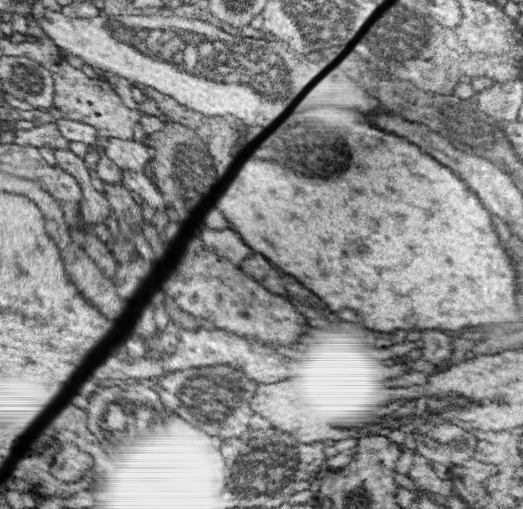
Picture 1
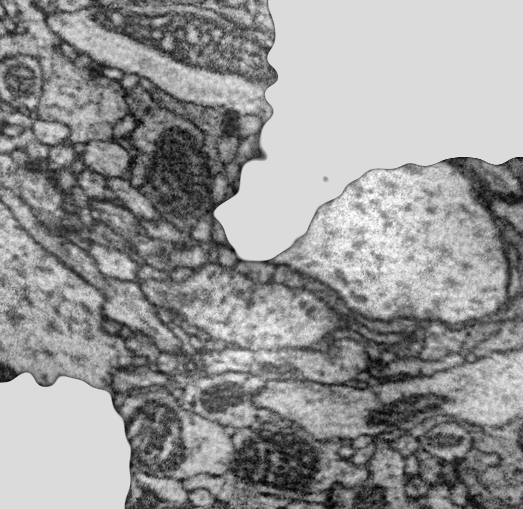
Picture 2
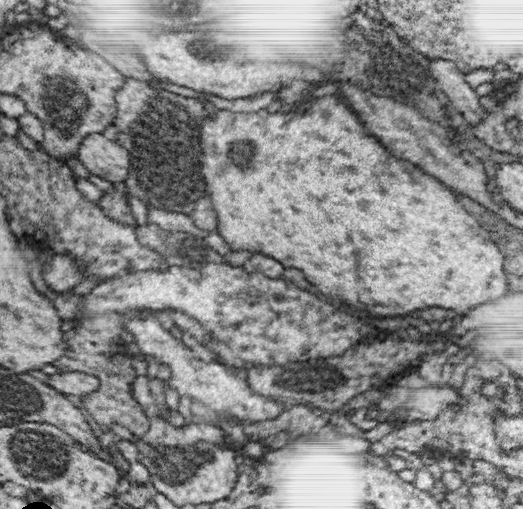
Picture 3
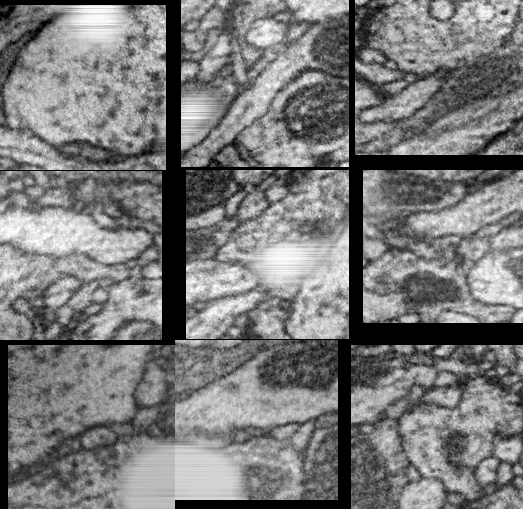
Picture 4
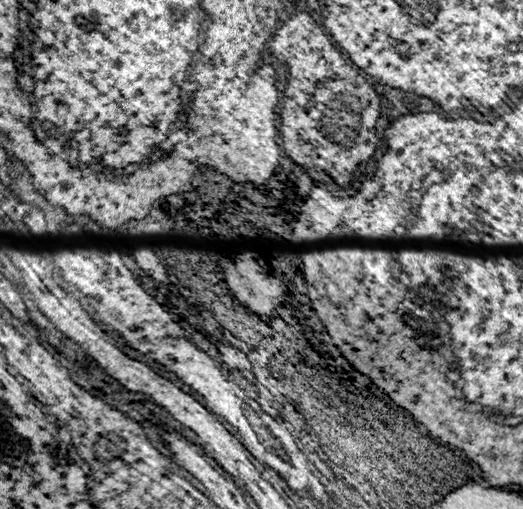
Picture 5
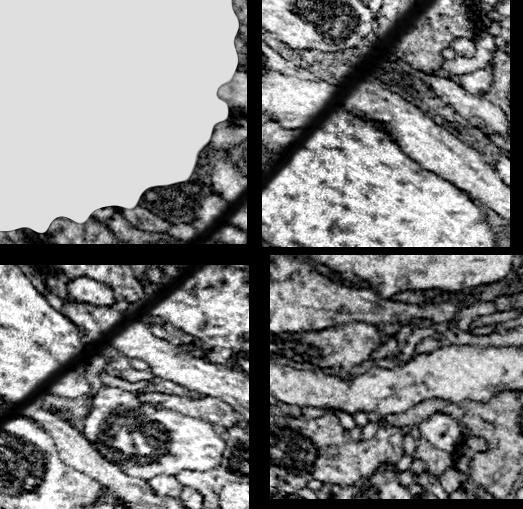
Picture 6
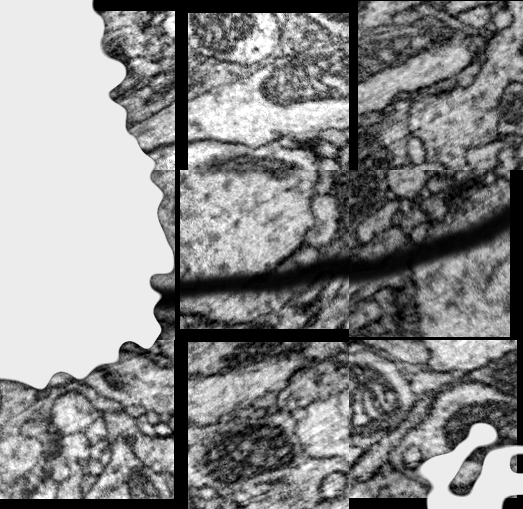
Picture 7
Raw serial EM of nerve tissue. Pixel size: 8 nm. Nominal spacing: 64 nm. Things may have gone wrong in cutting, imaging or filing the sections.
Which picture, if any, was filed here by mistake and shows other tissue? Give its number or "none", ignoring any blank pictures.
5

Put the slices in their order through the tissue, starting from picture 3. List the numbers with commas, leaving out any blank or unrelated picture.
3, 4, 6, 7, 2, 1

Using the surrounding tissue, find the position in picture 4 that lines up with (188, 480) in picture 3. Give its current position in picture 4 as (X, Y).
(518, 284)

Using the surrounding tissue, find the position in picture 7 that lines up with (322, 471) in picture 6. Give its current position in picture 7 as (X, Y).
(200, 479)

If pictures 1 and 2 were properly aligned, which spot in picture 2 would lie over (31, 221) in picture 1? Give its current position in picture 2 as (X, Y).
(3, 219)

